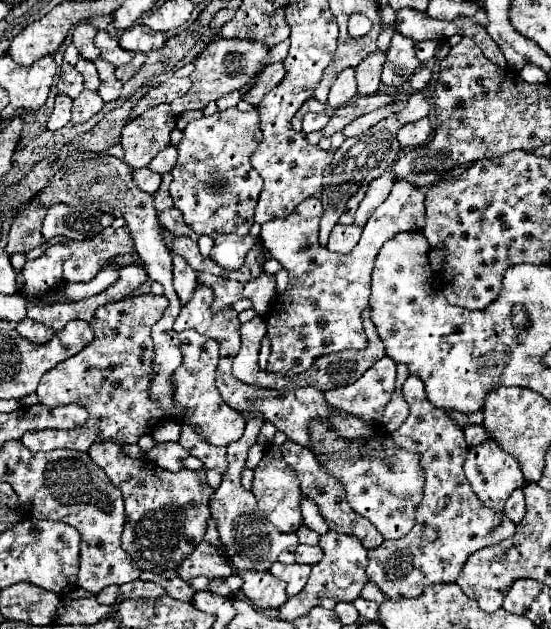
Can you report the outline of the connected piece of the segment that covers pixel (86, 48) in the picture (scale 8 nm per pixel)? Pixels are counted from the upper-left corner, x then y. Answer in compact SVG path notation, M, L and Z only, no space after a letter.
M78 23L72 33L72 43L78 47L80 55L88 61L94 61L100 55L100 49L94 45L96 29L90 23Z

